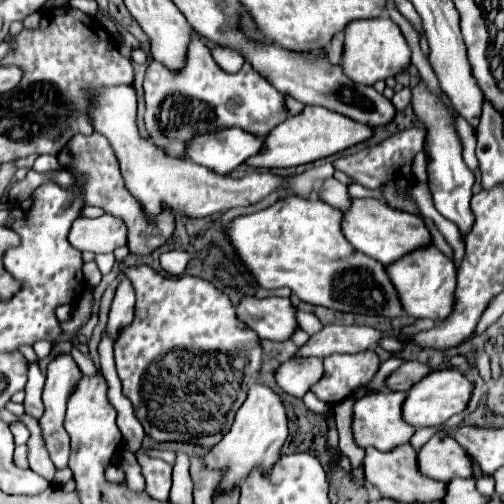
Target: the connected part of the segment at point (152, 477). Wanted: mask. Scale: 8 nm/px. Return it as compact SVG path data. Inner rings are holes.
M141 450L136 454L137 461L141 466L142 475L145 476L145 492L155 500L169 500L171 490L171 464L161 459L151 459L142 463Z

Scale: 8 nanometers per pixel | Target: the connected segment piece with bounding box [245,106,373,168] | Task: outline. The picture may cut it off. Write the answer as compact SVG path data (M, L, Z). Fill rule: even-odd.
M305 106L301 114L289 116L285 122L273 128L267 134L259 154L247 158L245 164L251 168L291 168L299 164L309 164L319 158L337 154L353 144L359 144L367 140L371 134L373 134L373 128L353 122L347 116L339 116L337 112L331 112L319 106Z

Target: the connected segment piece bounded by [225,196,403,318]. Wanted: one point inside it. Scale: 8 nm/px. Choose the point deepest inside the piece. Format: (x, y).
(296, 242)

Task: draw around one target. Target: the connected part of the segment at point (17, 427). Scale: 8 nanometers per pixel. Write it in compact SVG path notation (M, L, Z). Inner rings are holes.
M13 422L11 432L15 436L15 442L19 442L19 444L25 444L29 440L29 436L31 436L31 432L27 430L27 426L23 422Z

